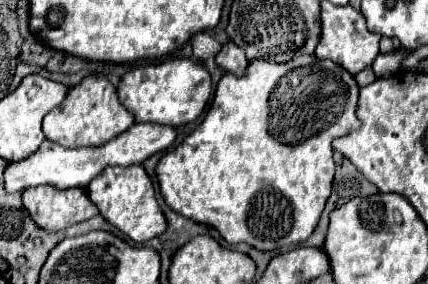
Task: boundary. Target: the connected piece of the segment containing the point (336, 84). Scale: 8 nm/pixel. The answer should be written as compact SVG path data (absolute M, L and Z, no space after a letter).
M302 55L300 59L292 59L288 63L268 63L262 59L254 59L254 61L250 61L244 77L236 77L236 75L226 73L218 83L216 93L214 93L214 101L212 101L206 117L198 125L198 129L182 145L178 145L174 151L166 153L156 167L158 181L160 181L160 193L162 193L164 201L176 213L180 213L196 223L204 223L204 225L218 229L220 235L232 245L234 243L248 243L250 247L254 247L258 251L278 251L282 247L292 247L292 245L306 241L312 235L312 231L316 229L320 213L324 211L324 205L332 193L332 177L334 177L332 139L348 135L350 131L358 129L358 125L360 125L360 121L356 117L358 91L360 91L360 87L356 83L356 79L344 67L340 67L332 61L320 61L314 55Z

